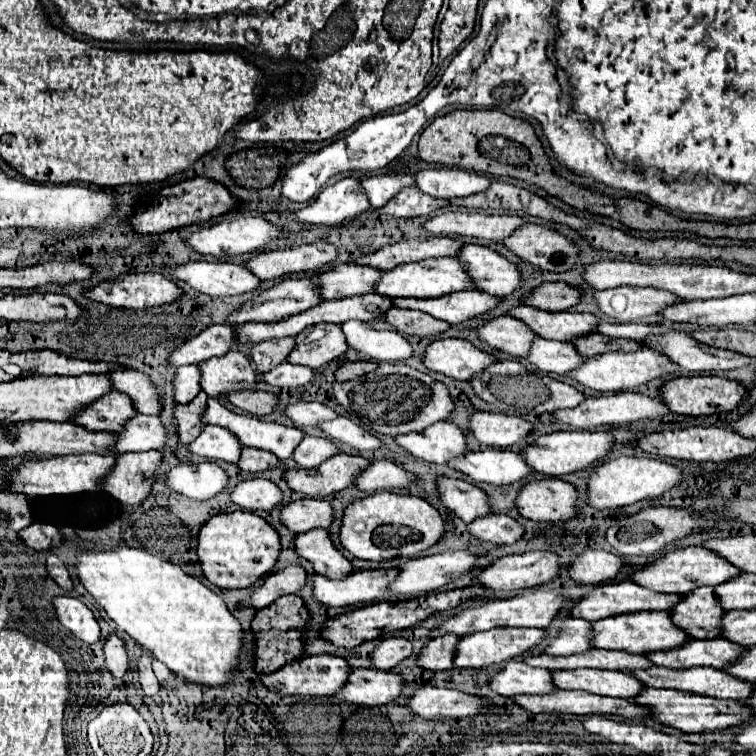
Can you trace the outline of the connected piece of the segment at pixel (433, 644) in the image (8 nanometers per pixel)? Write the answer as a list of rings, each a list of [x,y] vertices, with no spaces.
[[[441,636],[427,642],[417,654],[417,666],[423,670],[451,670],[451,652],[455,652],[455,638],[459,636]]]

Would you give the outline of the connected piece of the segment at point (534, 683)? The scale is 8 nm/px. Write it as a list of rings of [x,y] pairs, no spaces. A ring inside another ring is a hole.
[[[509,660],[499,674],[489,678],[487,684],[501,696],[547,694],[555,690],[555,686],[551,684],[551,672],[543,668],[531,668],[523,664],[523,660]]]

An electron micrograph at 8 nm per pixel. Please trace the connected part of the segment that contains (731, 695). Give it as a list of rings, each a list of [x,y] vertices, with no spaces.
[[[651,666],[645,670],[623,670],[625,674],[635,676],[643,686],[651,688],[671,688],[701,696],[713,696],[721,700],[743,700],[751,694],[753,688],[747,684],[739,684],[739,680],[731,680],[731,676],[723,676],[717,668],[687,668],[687,670],[671,670]]]

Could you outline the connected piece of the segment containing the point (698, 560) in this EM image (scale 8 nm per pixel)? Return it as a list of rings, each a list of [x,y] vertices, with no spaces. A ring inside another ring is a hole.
[[[687,546],[687,548],[675,548],[665,552],[661,558],[647,562],[643,568],[635,570],[629,580],[635,584],[655,590],[655,592],[667,592],[667,594],[683,594],[701,586],[717,586],[727,582],[731,576],[741,574],[733,564],[727,564],[727,560],[715,556],[713,552],[707,552],[701,546]]]

